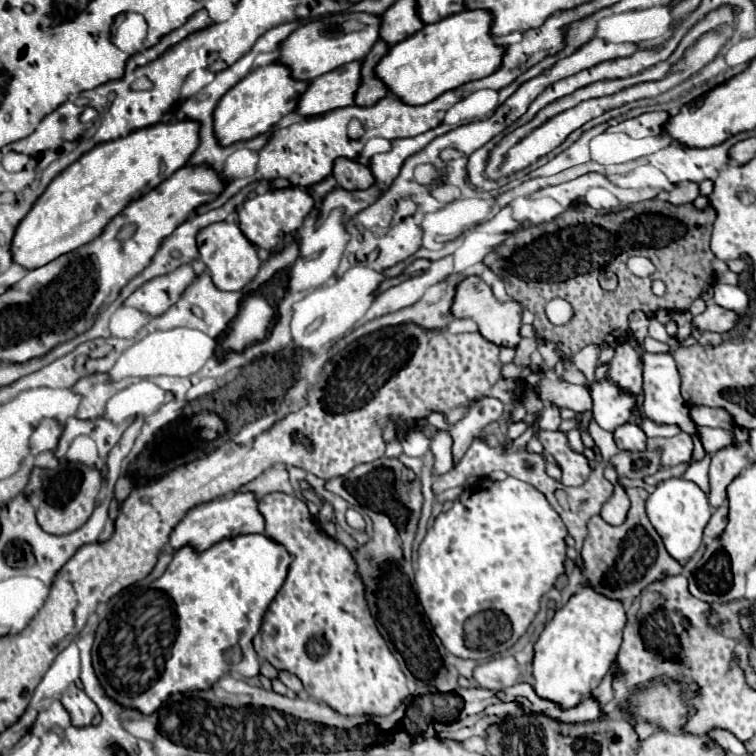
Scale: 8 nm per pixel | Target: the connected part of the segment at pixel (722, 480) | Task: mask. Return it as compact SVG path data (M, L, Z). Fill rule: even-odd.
M735 426L735 444L721 448L717 454L711 456L709 466L709 482L711 482L711 494L709 502L711 506L721 506L727 500L725 488L731 484L731 480L741 474L753 460L751 446L749 446L749 430Z

